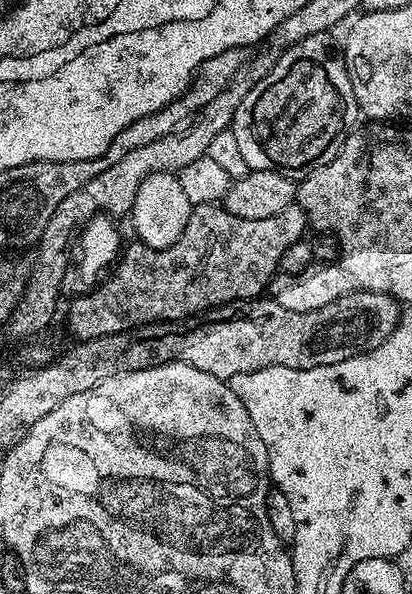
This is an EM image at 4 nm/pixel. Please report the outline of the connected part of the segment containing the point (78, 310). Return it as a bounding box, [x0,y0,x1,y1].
[67,204,308,342]

